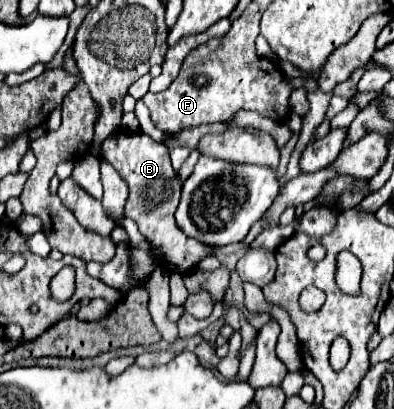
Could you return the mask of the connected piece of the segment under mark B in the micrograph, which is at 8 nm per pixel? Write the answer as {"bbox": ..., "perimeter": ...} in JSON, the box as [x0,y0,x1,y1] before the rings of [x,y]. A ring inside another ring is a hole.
{"bbox":[102,132,212,274],"perimeter":[[[116,132],[102,144],[102,158],[108,160],[116,172],[122,176],[122,180],[128,184],[128,200],[124,206],[124,216],[132,218],[138,224],[140,234],[162,252],[162,262],[166,264],[166,270],[172,274],[184,274],[196,268],[206,256],[212,256],[212,248],[188,238],[176,224],[174,212],[180,202],[182,182],[178,174],[174,172],[168,156],[168,148],[164,144],[154,142],[150,136],[136,132]]]}

